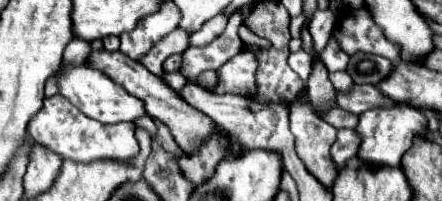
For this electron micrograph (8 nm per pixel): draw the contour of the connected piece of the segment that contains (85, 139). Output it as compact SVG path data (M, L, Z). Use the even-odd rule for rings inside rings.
M60 94L46 98L42 104L42 110L34 114L28 126L28 136L52 152L76 160L76 162L94 162L94 160L120 160L126 162L138 154L138 140L134 138L134 124L102 124L86 114L82 114L78 108L70 106L66 98Z

